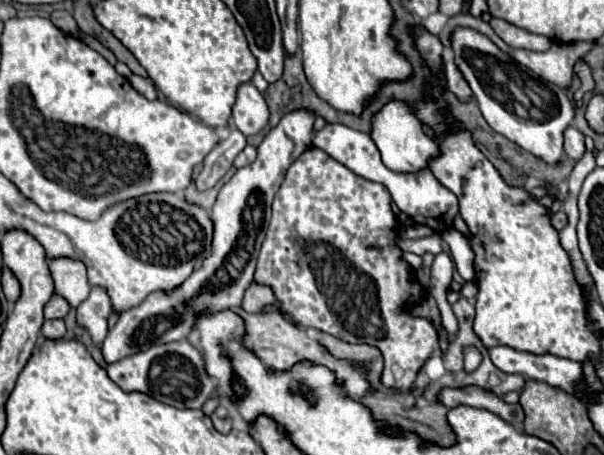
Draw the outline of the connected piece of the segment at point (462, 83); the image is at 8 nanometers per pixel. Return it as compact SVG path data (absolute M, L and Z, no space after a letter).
M449 57L447 59L447 81L449 81L449 89L461 99L461 101L469 101L473 97L473 91L469 87L469 83L465 81L463 73L459 71L459 67L455 65L455 61Z

